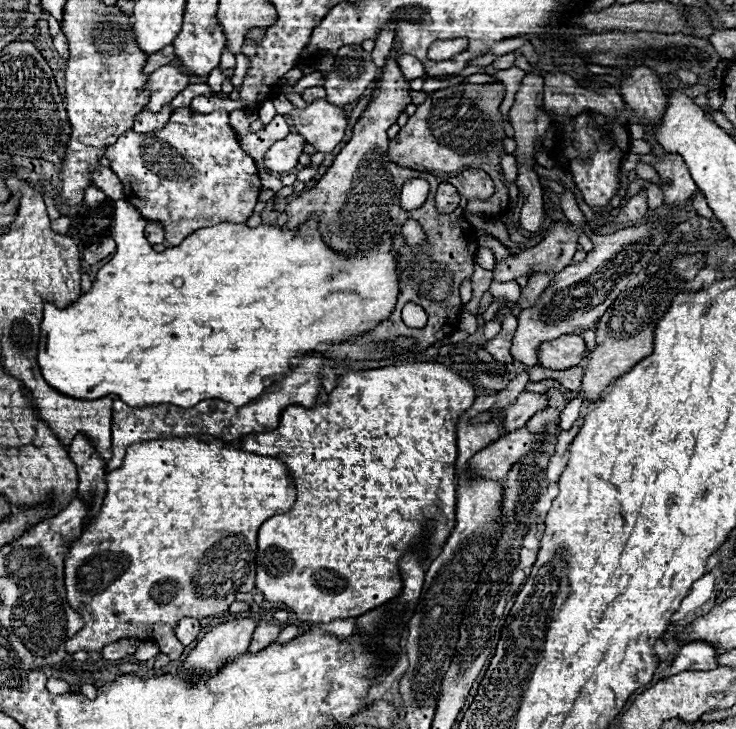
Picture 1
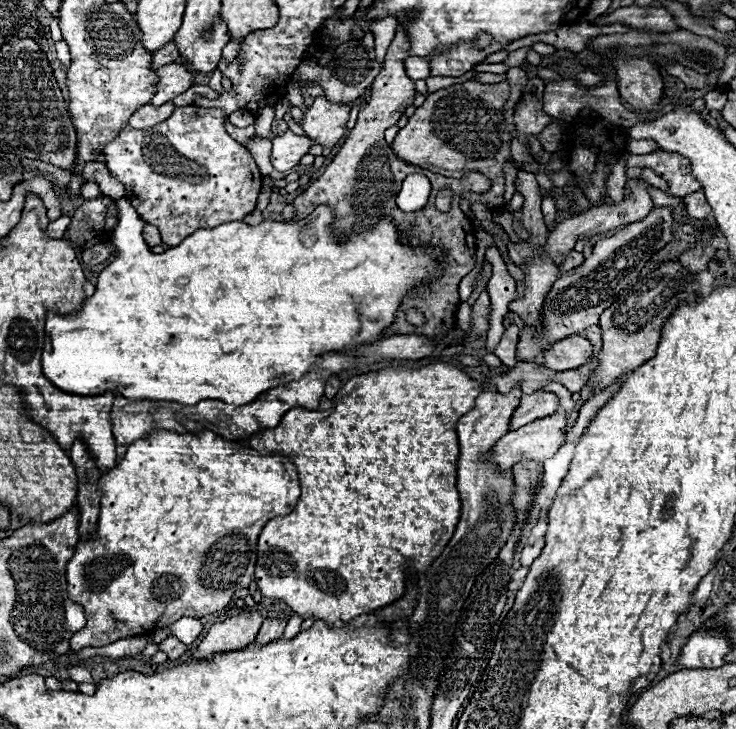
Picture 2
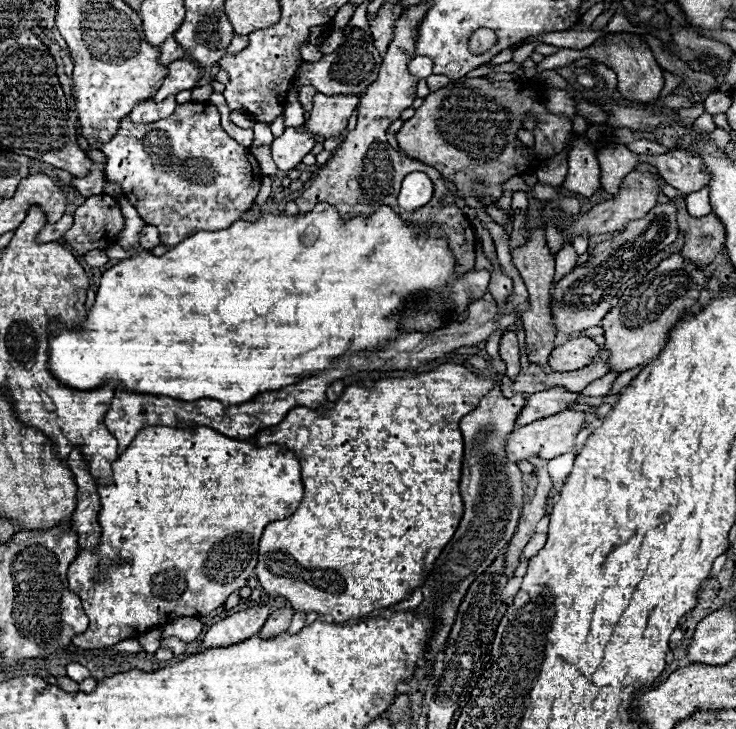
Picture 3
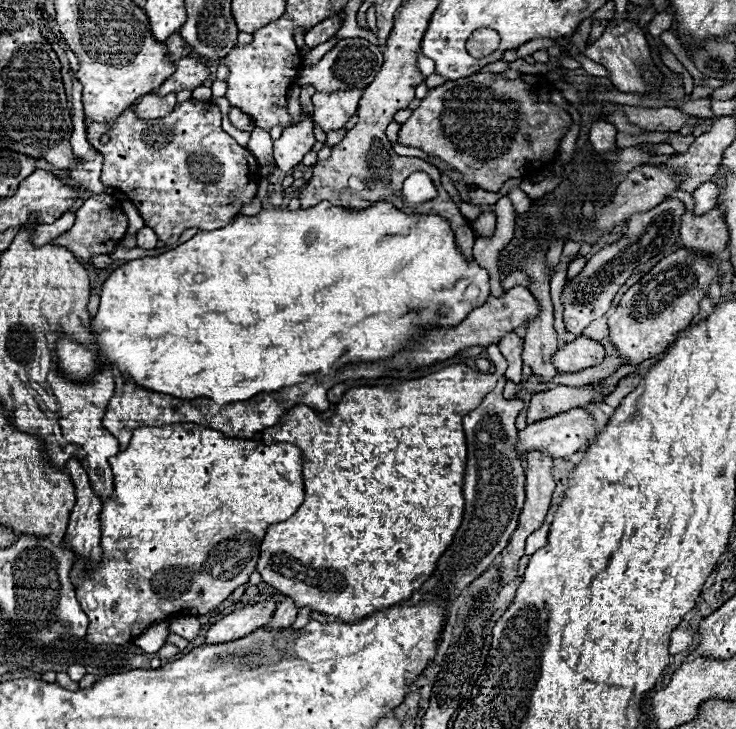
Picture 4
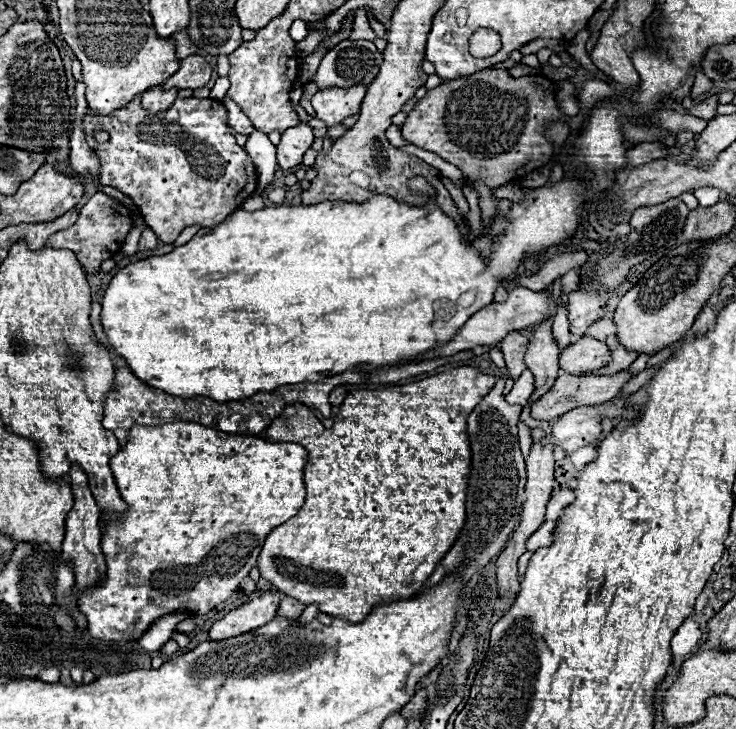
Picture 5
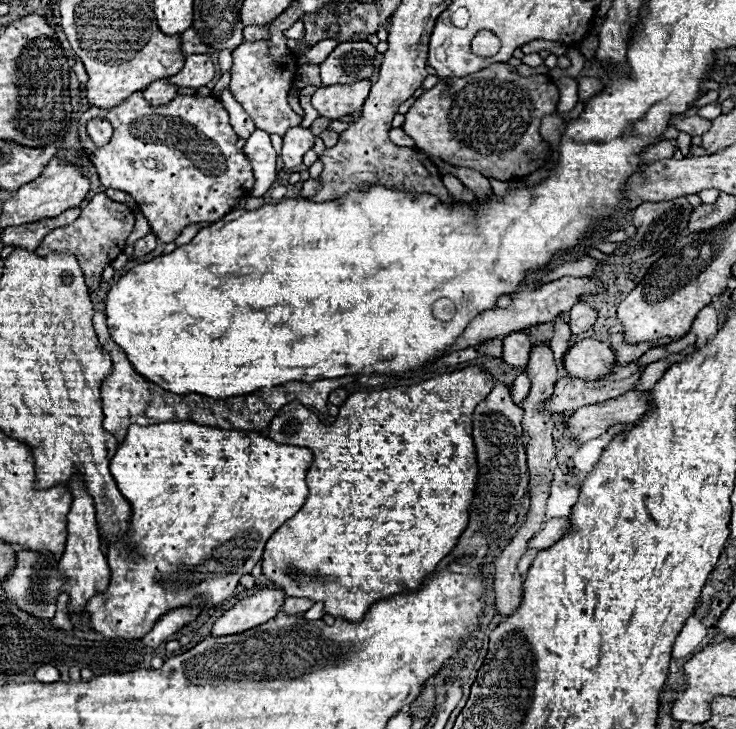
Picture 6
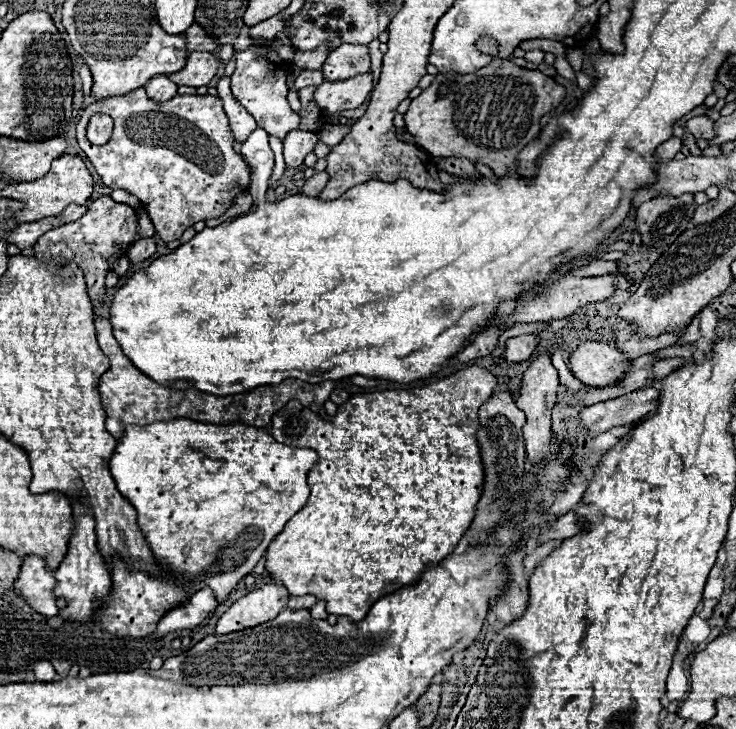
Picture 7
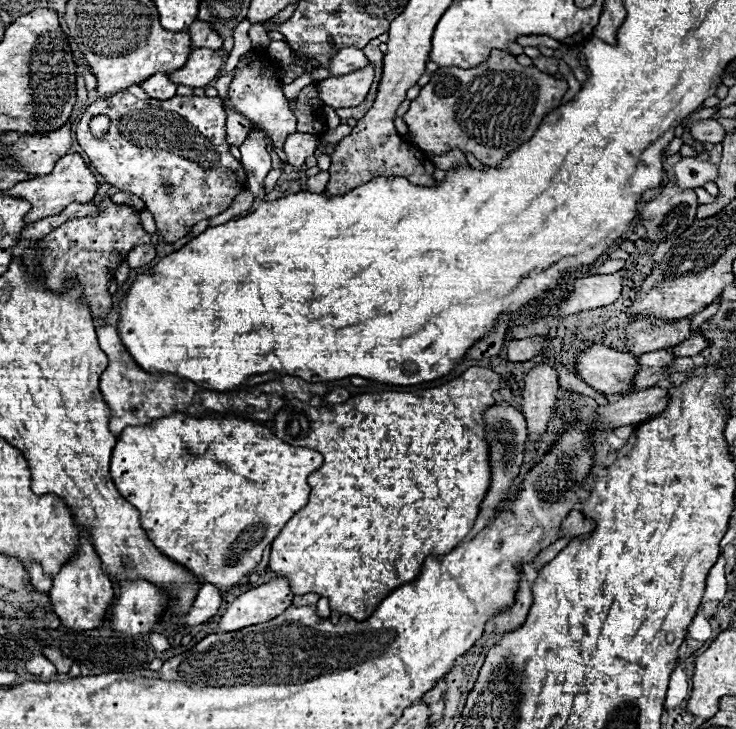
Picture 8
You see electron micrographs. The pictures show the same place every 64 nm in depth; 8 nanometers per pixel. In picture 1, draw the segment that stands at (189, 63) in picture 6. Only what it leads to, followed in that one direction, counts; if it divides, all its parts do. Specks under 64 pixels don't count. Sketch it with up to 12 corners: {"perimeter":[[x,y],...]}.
{"perimeter":[[172,64],[148,78],[150,102],[158,112],[188,84],[190,74]]}

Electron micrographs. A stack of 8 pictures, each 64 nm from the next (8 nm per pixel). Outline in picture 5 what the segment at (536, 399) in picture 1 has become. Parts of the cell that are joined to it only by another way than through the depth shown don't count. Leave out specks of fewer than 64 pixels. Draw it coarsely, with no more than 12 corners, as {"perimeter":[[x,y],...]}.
{"perimeter":[[560,374],[532,406],[532,416],[554,420],[578,404],[604,404],[634,374]]}

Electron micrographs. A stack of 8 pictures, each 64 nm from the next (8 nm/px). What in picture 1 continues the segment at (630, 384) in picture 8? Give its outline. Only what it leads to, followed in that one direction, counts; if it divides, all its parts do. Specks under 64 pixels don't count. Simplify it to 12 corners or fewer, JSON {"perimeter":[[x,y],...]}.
{"perimeter":[[582,336],[544,342],[538,364],[550,370],[574,368],[588,354]]}

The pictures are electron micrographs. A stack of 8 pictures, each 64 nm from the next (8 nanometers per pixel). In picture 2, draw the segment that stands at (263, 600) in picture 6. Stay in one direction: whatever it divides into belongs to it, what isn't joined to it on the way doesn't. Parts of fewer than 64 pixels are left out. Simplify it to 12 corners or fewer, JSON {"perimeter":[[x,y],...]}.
{"perimeter":[[244,612],[214,624],[192,658],[242,650],[266,616]]}

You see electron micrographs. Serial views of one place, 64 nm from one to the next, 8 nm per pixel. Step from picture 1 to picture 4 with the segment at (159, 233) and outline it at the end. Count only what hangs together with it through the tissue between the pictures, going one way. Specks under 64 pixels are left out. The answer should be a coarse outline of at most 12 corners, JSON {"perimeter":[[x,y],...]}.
{"perimeter":[[152,228],[138,230],[138,248],[152,250],[158,238]]}

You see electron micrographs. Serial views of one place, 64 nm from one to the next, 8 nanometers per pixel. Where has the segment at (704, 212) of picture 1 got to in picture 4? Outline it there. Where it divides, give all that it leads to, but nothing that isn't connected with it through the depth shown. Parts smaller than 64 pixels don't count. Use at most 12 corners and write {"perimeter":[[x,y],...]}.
{"perimeter":[[712,182],[692,194],[696,214],[708,212],[716,206],[718,184]]}

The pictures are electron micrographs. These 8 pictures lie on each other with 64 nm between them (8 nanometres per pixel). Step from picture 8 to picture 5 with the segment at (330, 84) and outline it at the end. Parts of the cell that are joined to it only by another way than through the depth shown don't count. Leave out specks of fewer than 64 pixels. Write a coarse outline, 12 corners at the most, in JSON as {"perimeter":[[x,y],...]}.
{"perimeter":[[366,84],[324,88],[311,99],[328,126],[360,112]]}

